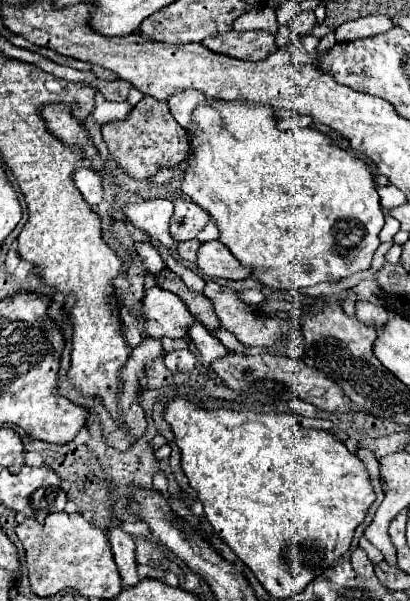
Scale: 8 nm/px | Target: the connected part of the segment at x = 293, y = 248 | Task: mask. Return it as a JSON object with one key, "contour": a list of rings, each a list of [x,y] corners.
{"contour":[[[212,100],[210,104],[200,104],[194,114],[192,120],[196,122],[196,128],[190,130],[190,140],[192,140],[192,154],[188,162],[192,162],[192,184],[190,184],[190,164],[184,170],[184,180],[182,180],[182,192],[186,196],[192,194],[192,200],[204,208],[206,212],[210,212],[210,216],[214,218],[218,230],[220,230],[220,242],[226,244],[230,248],[230,252],[234,254],[234,258],[244,264],[246,268],[252,270],[252,274],[268,288],[272,290],[296,290],[296,288],[308,288],[308,286],[316,286],[322,282],[338,282],[346,276],[370,270],[372,264],[372,254],[376,252],[376,248],[380,246],[380,238],[378,232],[384,226],[384,212],[382,212],[382,204],[376,192],[376,184],[372,182],[372,168],[368,166],[366,160],[358,158],[352,152],[340,150],[338,146],[332,146],[330,140],[316,132],[306,128],[306,132],[278,132],[276,124],[274,124],[274,116],[272,116],[272,108],[268,106],[260,106],[260,104],[250,104],[250,102],[224,102],[224,100]]]}

